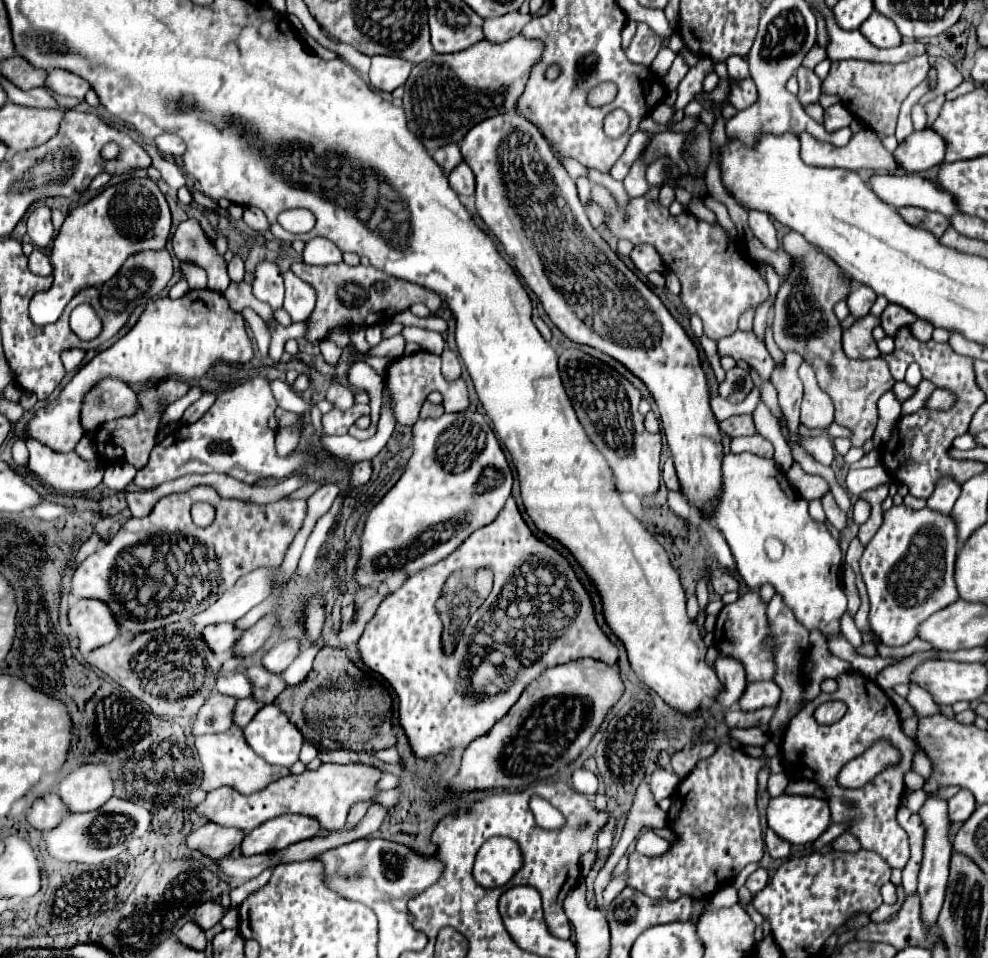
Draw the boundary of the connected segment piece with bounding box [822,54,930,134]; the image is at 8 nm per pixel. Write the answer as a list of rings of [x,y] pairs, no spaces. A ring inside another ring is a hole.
[[[926,54],[898,64],[880,64],[868,60],[838,60],[832,62],[830,74],[822,80],[822,94],[838,94],[842,98],[842,104],[854,116],[862,118],[868,128],[874,128],[884,134],[894,134],[900,104],[926,78],[928,70],[930,64]]]

